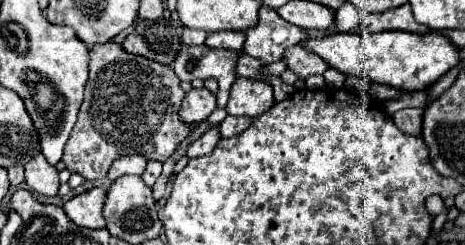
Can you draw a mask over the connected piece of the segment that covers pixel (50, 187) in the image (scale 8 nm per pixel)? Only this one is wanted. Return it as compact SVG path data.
M43 155L33 157L25 163L25 183L31 191L55 197L59 191L59 175L53 165L47 165Z

